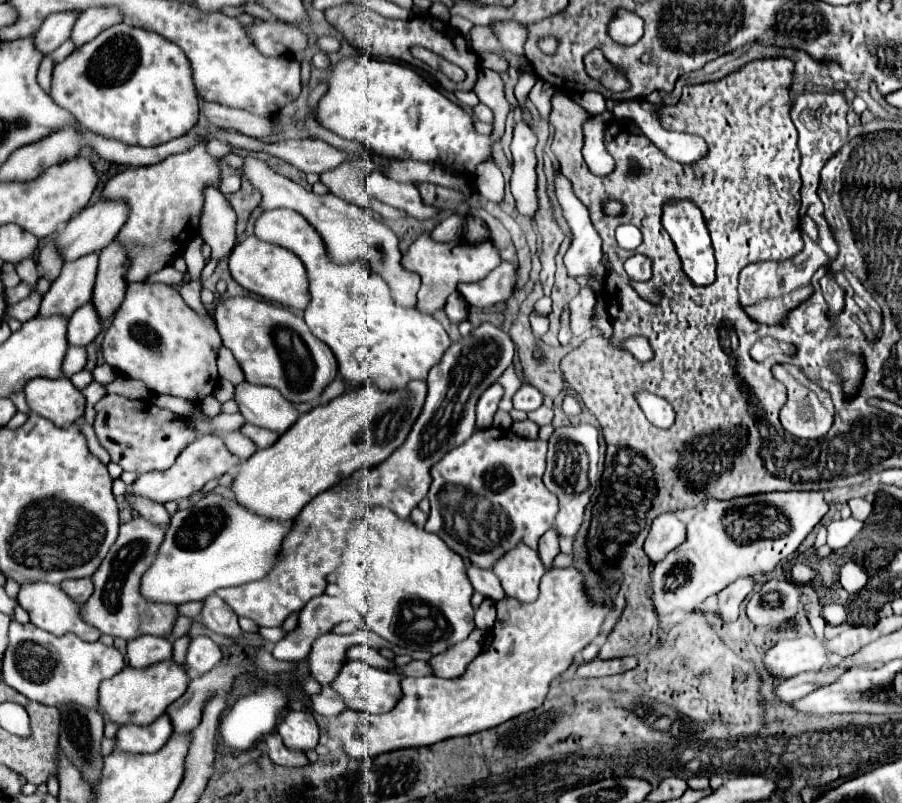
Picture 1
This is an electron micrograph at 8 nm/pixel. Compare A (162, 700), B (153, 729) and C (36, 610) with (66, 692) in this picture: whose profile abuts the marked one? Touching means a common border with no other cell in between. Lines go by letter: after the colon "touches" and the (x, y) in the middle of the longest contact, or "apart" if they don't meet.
A: touches (100, 684)
B: apart
C: touches (62, 635)

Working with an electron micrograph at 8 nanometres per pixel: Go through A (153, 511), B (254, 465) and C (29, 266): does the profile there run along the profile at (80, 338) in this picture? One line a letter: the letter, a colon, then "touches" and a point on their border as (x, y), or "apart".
A: apart
B: apart
C: apart

